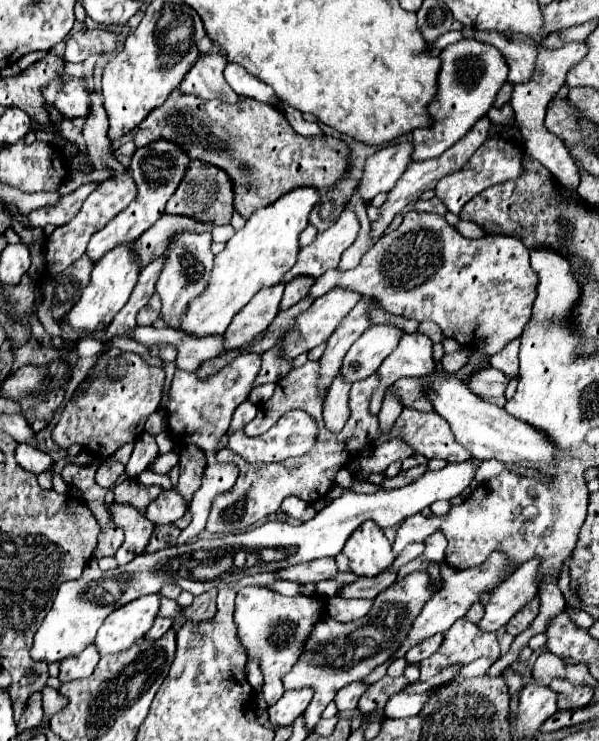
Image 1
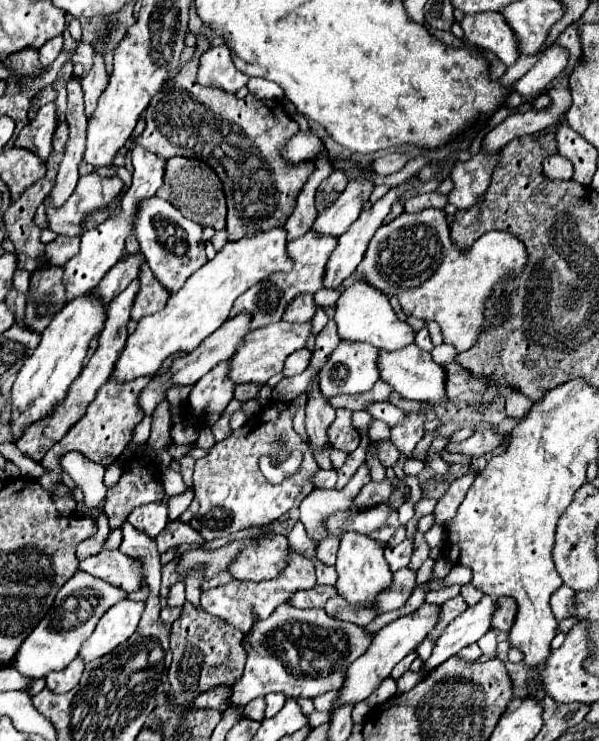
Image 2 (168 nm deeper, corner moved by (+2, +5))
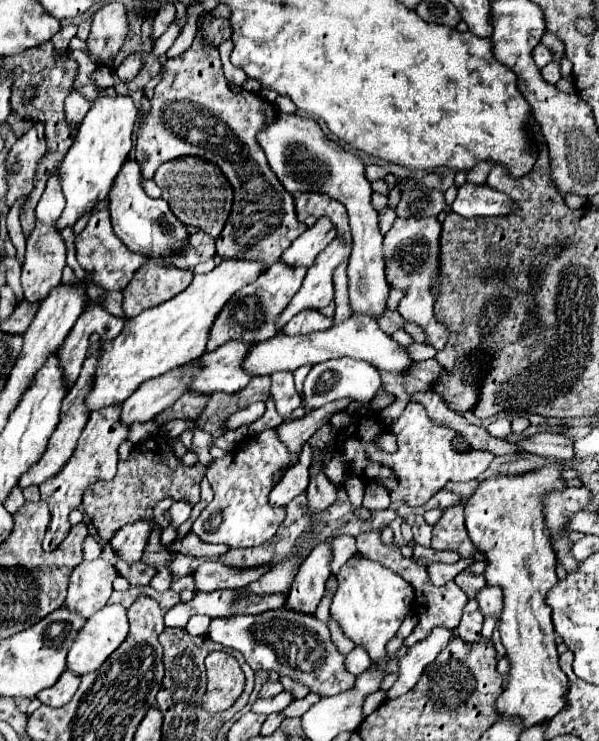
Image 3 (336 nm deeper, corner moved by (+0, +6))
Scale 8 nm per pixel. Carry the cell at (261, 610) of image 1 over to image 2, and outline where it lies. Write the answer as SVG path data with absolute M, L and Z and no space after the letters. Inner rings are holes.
M268 694L268 696L264 696L264 698L266 698L266 702L268 702L268 708L266 708L266 716L264 716L264 718L276 716L276 712L280 712L282 706L284 706L284 702L286 702L286 696L284 696L284 694Z

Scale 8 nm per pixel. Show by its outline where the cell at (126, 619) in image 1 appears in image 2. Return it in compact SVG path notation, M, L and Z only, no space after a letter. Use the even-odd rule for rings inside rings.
M120 600L118 604L114 604L98 620L92 636L82 644L78 656L84 662L92 662L96 658L108 654L116 646L120 646L128 636L132 636L136 632L142 610L144 610L144 602Z

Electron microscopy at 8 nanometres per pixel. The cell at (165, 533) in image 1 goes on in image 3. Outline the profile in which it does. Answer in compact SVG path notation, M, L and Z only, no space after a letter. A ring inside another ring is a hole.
M192 531L180 539L174 539L170 545L166 545L166 549L172 549L176 553L188 553L188 555L204 555L204 557L218 557L228 551L226 545L212 545L212 543L198 541L198 537L194 537Z

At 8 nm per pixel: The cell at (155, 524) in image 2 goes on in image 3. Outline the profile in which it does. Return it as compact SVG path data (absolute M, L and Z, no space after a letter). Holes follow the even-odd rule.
M134 521L130 525L124 525L116 535L114 539L110 541L110 547L120 551L122 557L126 561L140 561L142 553L144 553L144 547L148 543L148 537L150 537L150 531L152 531L152 521Z

